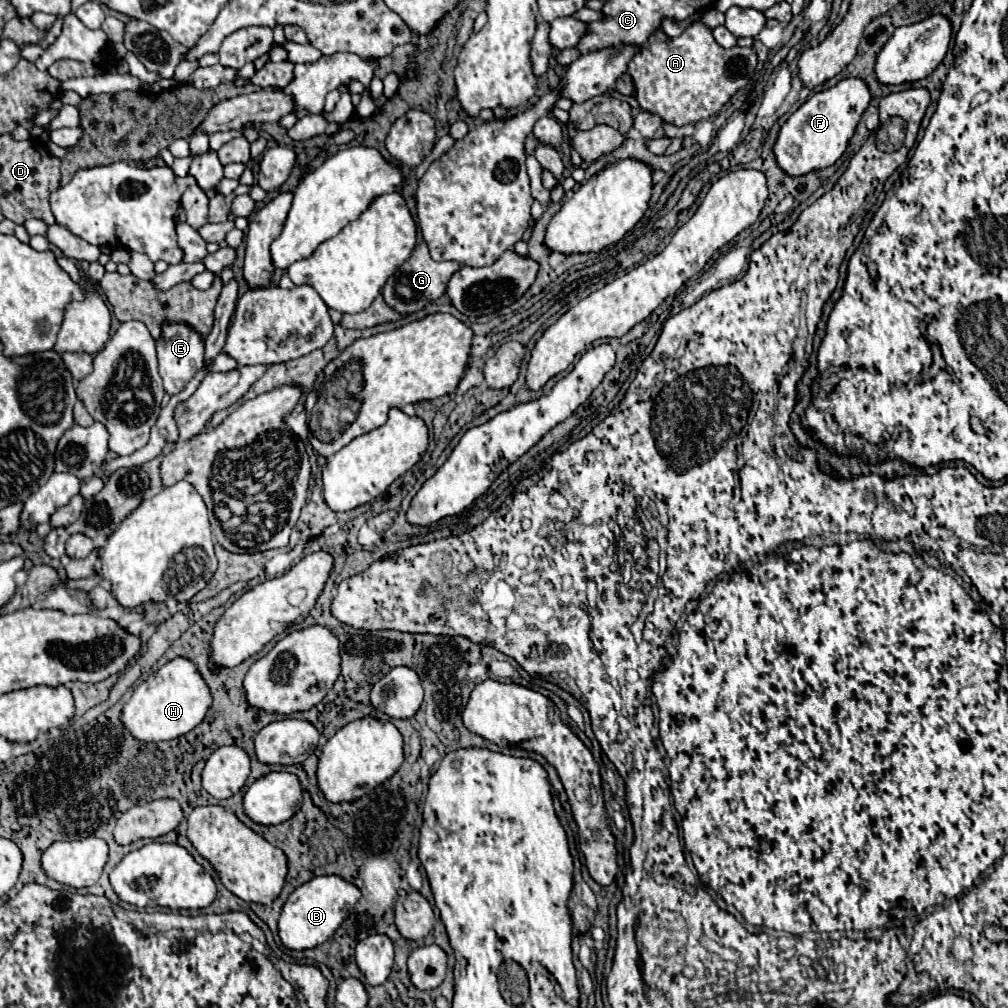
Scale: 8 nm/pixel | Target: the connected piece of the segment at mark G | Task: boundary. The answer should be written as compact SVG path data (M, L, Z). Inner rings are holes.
M420 242L414 248L412 256L388 278L388 282L382 290L382 296L394 310L398 310L402 314L414 314L414 312L422 310L424 304L432 302L444 294L446 284L456 270L460 270L458 262L436 262L436 260L432 260L426 242Z

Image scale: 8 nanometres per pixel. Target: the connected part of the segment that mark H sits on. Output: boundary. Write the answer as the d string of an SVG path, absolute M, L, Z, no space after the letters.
M174 658L166 662L156 672L156 676L152 674L136 686L132 698L122 708L120 720L140 744L166 742L184 736L194 726L198 726L210 704L212 704L210 690L202 680L202 676L198 674L196 666L186 658Z

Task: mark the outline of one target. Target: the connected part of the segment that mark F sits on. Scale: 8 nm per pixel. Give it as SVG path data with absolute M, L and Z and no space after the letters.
M844 78L836 86L810 96L780 128L774 144L778 166L788 176L804 176L832 166L846 150L862 112L870 104L868 86L860 78Z

